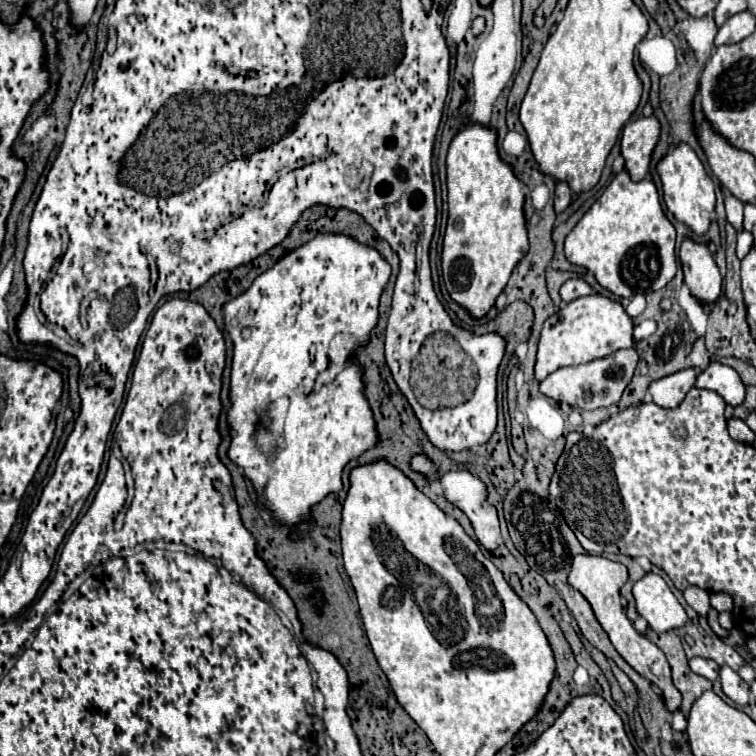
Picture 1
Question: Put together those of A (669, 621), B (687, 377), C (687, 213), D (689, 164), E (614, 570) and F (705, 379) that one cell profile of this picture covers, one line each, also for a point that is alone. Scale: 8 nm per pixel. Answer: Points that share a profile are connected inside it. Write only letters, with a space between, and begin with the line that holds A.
A
B
C D
E
F

